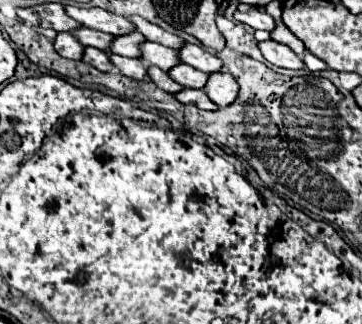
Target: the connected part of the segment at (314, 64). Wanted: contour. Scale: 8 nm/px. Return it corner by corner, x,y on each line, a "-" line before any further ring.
305,51
305,57
303,57
303,63
305,63
305,69
309,69
311,73
317,73
321,69
325,69
325,63
321,59
317,59
315,55
311,55
309,51

